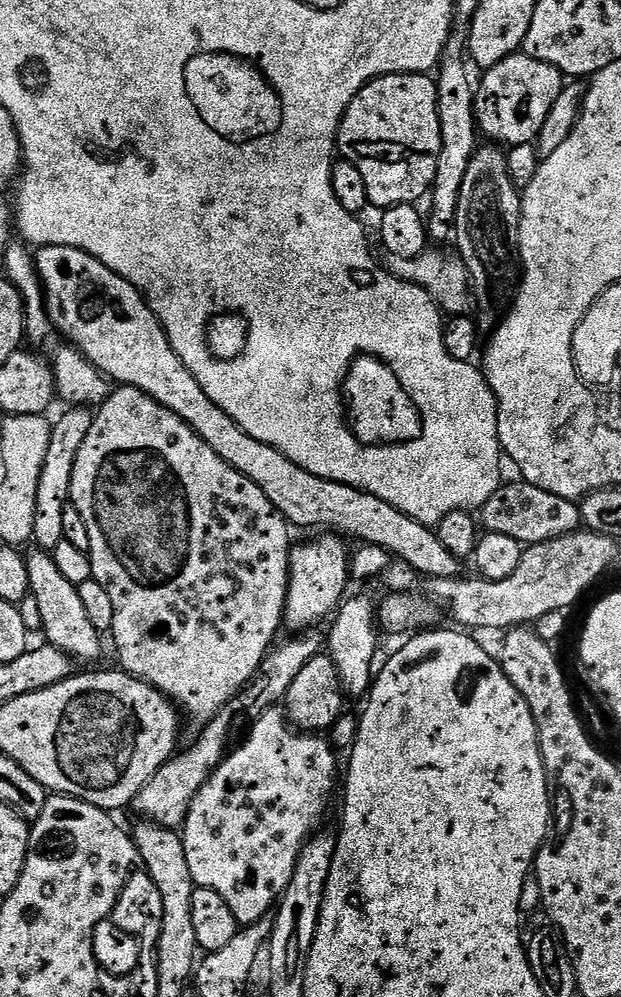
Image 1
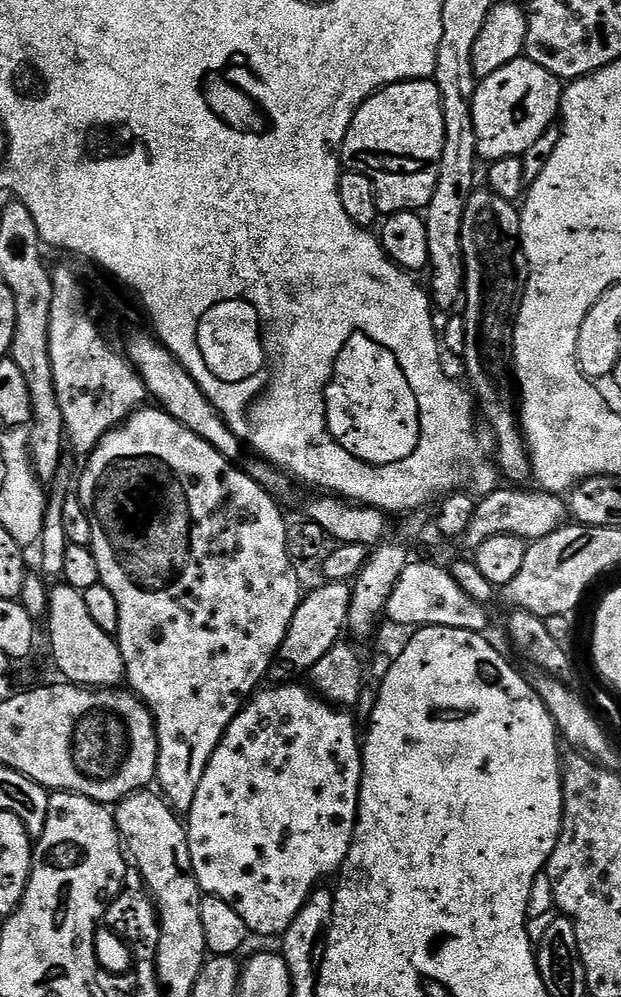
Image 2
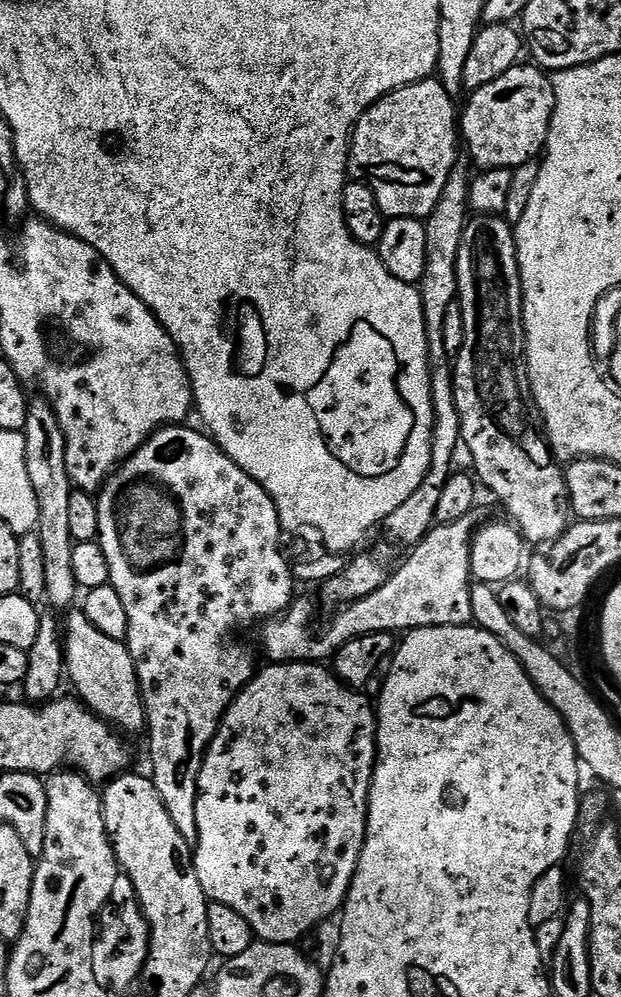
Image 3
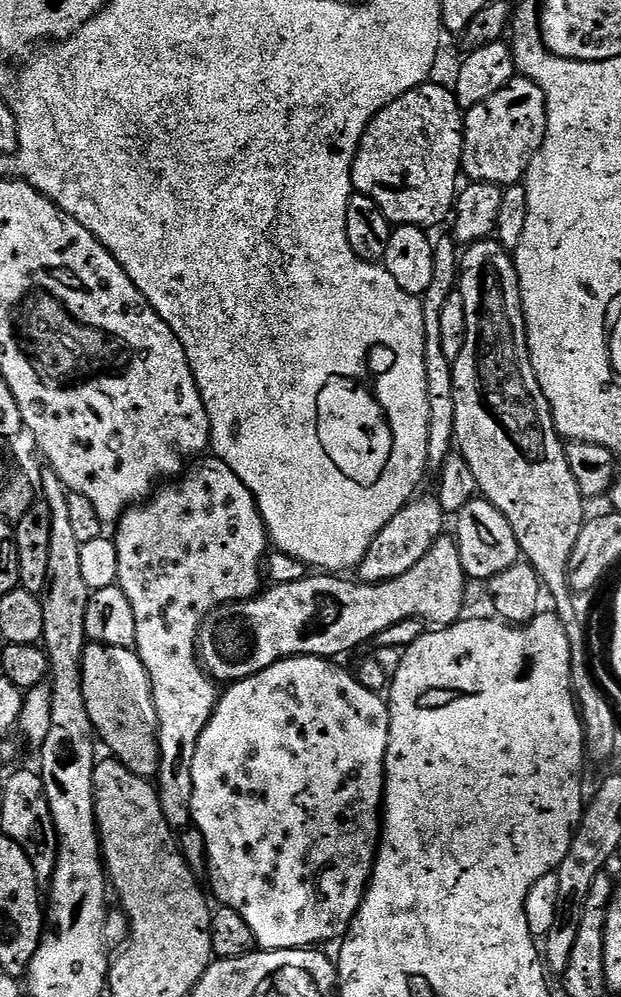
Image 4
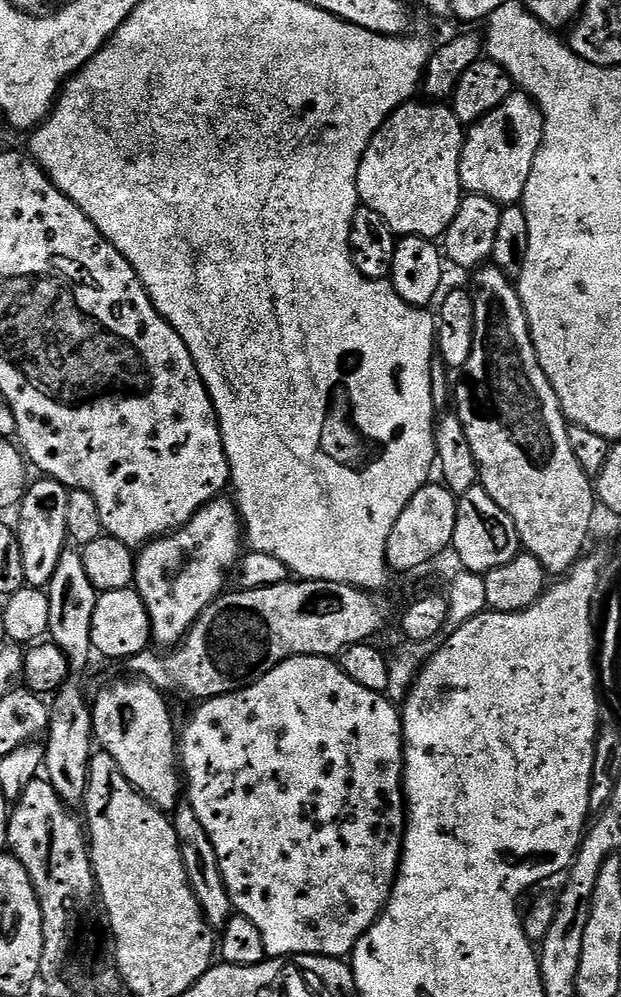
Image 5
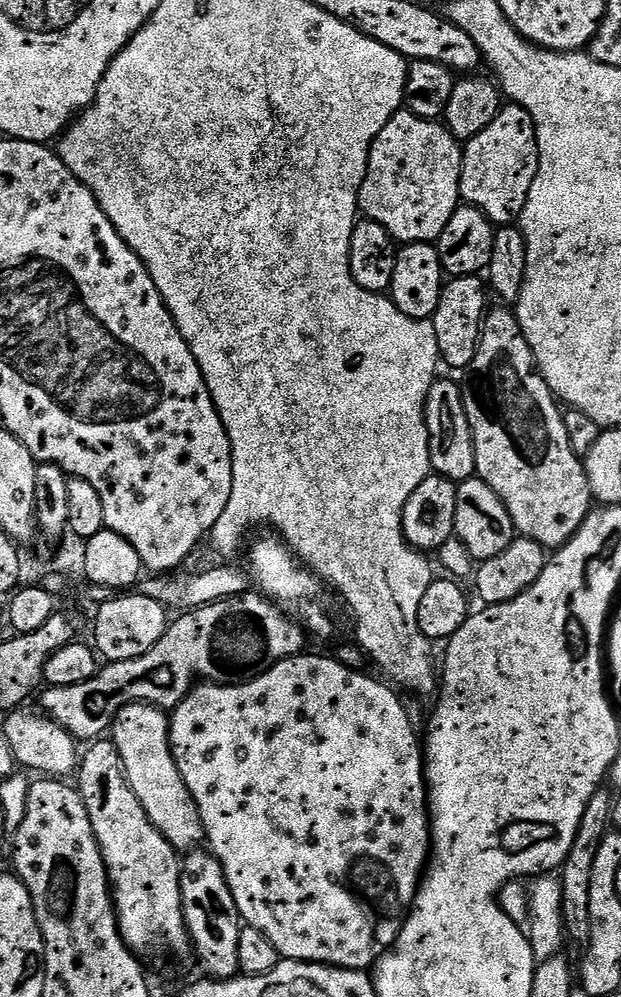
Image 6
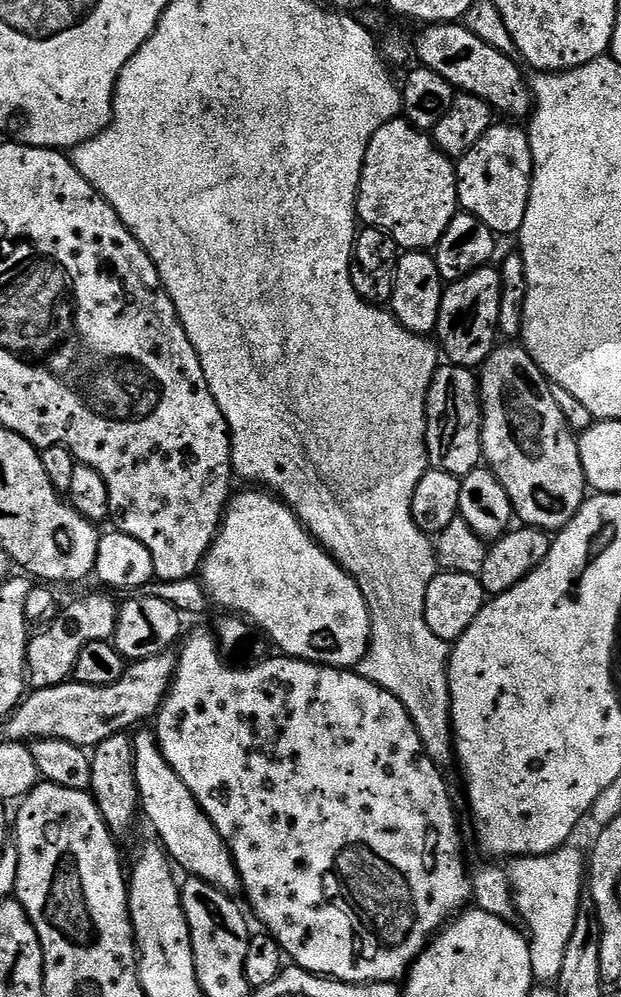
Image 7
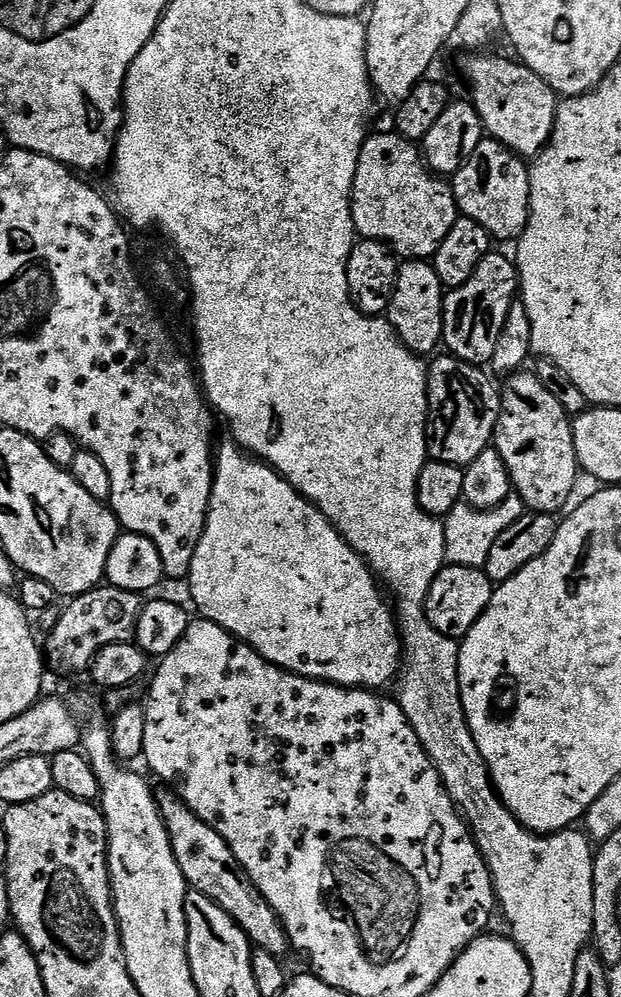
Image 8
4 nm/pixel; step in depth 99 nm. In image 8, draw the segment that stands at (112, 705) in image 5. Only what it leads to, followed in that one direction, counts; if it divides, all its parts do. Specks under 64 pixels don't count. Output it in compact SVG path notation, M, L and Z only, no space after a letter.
M162 790L156 792L156 804L160 808L162 822L168 831L170 846L178 862L178 870L182 870L189 889L222 906L222 910L226 910L226 914L234 918L234 922L245 932L255 947L270 950L270 954L281 958L287 957L290 945L282 922L276 916L275 910L268 905L266 898L262 898L259 890L252 887L251 880L241 868L238 858L234 858L226 838L222 838L218 830L202 822L202 818L198 818L194 810L190 810L190 806L186 806L175 791L164 791L168 792Z

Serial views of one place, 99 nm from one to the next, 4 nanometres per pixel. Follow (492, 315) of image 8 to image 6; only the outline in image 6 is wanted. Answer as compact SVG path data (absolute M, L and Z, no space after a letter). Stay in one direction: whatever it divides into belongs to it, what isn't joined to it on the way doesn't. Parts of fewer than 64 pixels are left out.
M479 275L453 276L445 283L438 298L438 310L432 315L434 334L438 334L438 350L441 361L452 368L467 370L472 367L480 349L480 335L484 329L484 317L490 311L489 289Z

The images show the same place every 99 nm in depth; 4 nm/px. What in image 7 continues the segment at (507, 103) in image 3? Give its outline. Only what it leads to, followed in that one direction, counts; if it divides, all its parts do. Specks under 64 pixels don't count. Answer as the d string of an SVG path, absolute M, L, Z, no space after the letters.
M493 123L456 164L459 207L486 222L486 226L501 237L515 237L519 233L522 218L526 218L532 185L532 151L528 134L523 127L515 128L512 124L515 123Z

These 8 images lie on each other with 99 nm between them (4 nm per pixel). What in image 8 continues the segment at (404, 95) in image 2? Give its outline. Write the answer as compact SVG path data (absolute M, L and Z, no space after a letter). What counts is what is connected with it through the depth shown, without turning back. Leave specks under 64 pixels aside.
M373 131L358 154L358 170L352 187L352 217L357 233L365 240L381 240L404 260L428 260L438 250L442 238L450 234L458 218L451 183L433 174L424 163L421 149L395 131Z

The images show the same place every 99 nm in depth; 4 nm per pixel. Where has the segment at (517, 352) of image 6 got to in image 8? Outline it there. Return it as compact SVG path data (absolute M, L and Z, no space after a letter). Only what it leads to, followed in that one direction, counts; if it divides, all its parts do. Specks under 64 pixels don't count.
M535 371L513 372L505 380L508 381L505 382L504 388L502 384L499 389L500 414L493 436L493 445L502 455L507 472L510 474L512 487L527 509L534 512L559 513L558 510L569 500L576 486L576 478L578 474L580 475L577 452L574 450L571 417L563 410L562 404L550 394L550 391L546 390Z

